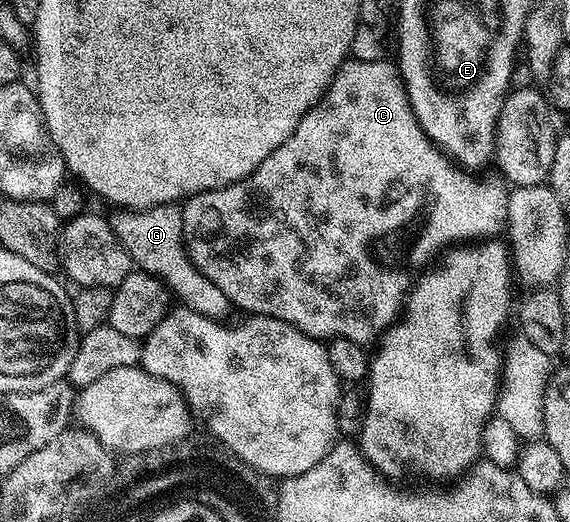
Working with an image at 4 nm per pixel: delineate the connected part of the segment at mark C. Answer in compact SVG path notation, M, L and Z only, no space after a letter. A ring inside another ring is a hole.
M347 59L346 63L338 68L338 73L332 78L332 82L326 93L320 98L320 102L316 102L316 106L312 106L312 110L308 110L304 114L304 118L300 118L296 130L292 130L290 137L280 146L276 146L276 150L272 150L272 154L268 154L268 158L264 158L264 162L260 162L260 166L251 176L246 176L243 180L237 180L236 183L223 188L198 192L185 201L182 208L182 239L185 251L188 253L191 263L198 268L199 272L204 273L216 286L220 286L220 290L224 290L224 294L228 294L230 303L235 309L243 308L246 314L271 316L277 320L283 320L291 324L292 327L299 328L304 335L311 336L313 340L329 342L336 338L346 338L363 346L370 346L370 343L373 345L382 333L399 319L408 293L416 284L416 277L423 270L431 267L429 262L402 262L402 260L400 262L388 262L388 244L390 244L390 240L394 240L394 238L388 238L388 236L404 234L404 228L402 230L396 228L396 226L402 224L402 214L394 214L392 202L396 202L396 200L404 202L404 198L402 198L404 188L410 186L408 176L414 182L416 180L414 174L420 172L422 168L430 168L430 166L438 168L440 176L444 176L446 172L452 174L452 184L446 186L452 192L452 196L444 196L444 198L452 198L452 202L450 202L452 204L452 214L448 214L450 220L446 220L446 222L444 222L444 216L440 214L442 222L436 222L436 224L432 222L428 232L426 230L418 232L414 228L412 228L412 232L406 232L406 234L426 234L424 240L420 242L420 248L422 248L420 254L426 252L426 254L440 256L448 244L456 244L464 240L482 242L487 238L497 237L494 235L505 229L506 219L508 218L508 198L510 197L507 185L501 179L498 179L499 181L481 180L478 176L472 176L464 172L465 169L459 167L442 148L430 139L426 131L420 126L420 122L412 110L406 87L402 81L402 73L399 72L397 63L391 62L389 59Z

